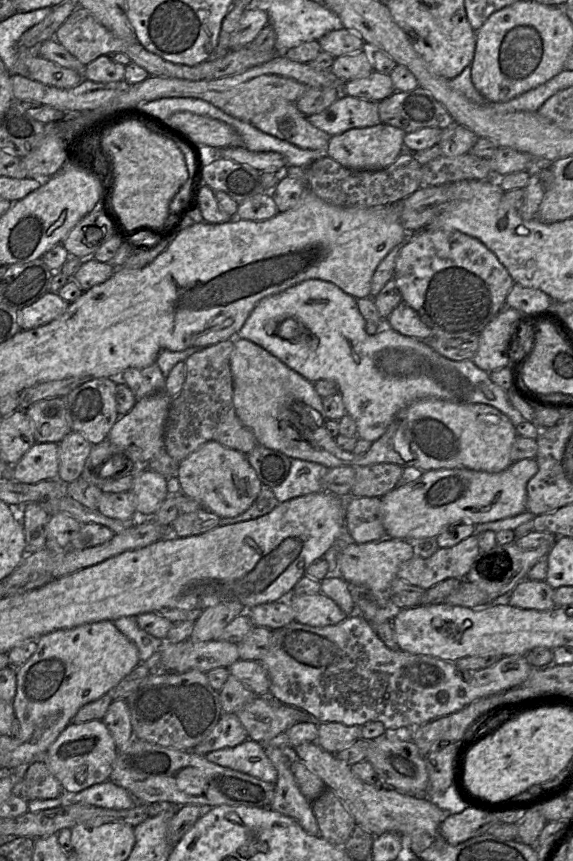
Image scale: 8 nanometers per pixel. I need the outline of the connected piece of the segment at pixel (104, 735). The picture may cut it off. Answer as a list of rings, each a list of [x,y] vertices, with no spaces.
[[[102,720],[70,723],[39,759],[45,761],[66,795],[72,796],[92,785],[109,780],[117,746]]]

